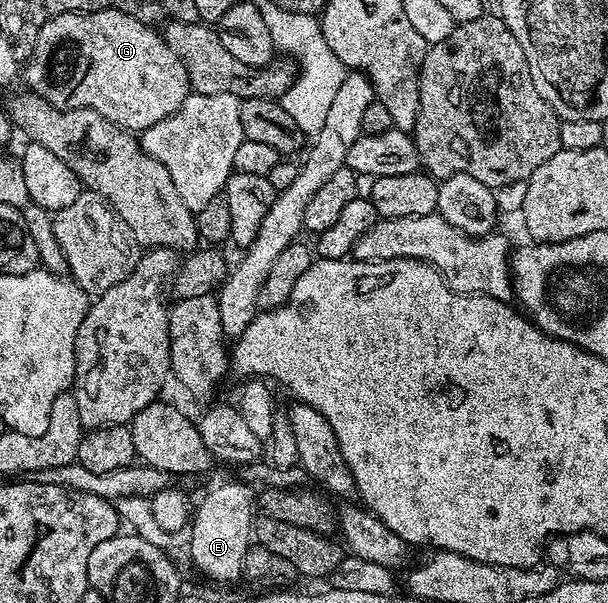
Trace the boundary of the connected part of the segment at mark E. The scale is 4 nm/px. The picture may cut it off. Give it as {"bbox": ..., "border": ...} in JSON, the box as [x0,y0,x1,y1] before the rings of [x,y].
{"bbox":[189,480,258,582],"border":[[[242,480],[223,482],[207,491],[196,512],[194,509],[189,526],[189,529],[191,528],[189,554],[194,564],[209,577],[219,582],[229,582],[242,575],[244,556],[253,538],[255,515],[253,516],[252,510],[255,509],[254,500],[258,494],[258,489],[252,483],[246,483]]]}

